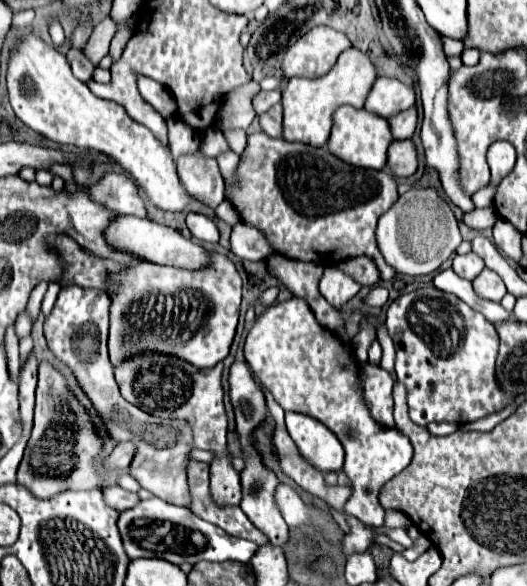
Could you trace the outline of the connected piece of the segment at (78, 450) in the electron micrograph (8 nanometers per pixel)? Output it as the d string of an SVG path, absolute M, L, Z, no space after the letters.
M49 364L39 366L39 382L37 382L37 402L35 402L35 424L31 438L25 448L25 456L21 460L21 466L17 470L17 482L27 486L35 496L45 498L53 496L55 492L63 490L87 490L87 488L99 488L99 474L97 464L101 460L101 440L95 436L95 430L91 426L91 420L83 406L77 402L77 398L65 388L65 378Z

